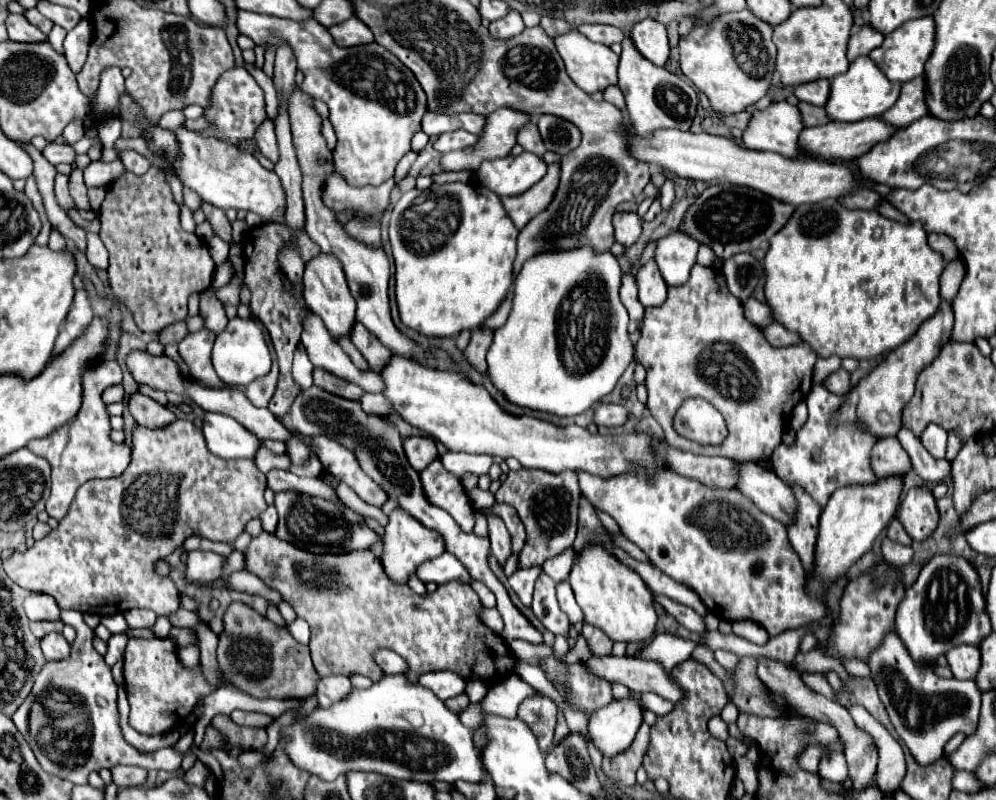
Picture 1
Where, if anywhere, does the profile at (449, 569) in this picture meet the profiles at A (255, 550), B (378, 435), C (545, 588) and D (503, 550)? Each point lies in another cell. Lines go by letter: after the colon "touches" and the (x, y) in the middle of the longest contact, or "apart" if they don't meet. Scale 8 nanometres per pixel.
A: touches (454, 580)
B: touches (461, 562)
C: apart
D: apart

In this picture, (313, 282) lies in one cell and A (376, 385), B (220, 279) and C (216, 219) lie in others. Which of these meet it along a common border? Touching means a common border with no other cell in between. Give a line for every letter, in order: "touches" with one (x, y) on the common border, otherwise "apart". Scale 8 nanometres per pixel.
A: touches (323, 322)
B: apart
C: apart

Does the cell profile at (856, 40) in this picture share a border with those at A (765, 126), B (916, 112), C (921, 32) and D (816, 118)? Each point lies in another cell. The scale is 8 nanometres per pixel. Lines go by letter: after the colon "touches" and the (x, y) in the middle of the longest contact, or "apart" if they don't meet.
A: apart
B: apart
C: touches (876, 47)
D: apart

